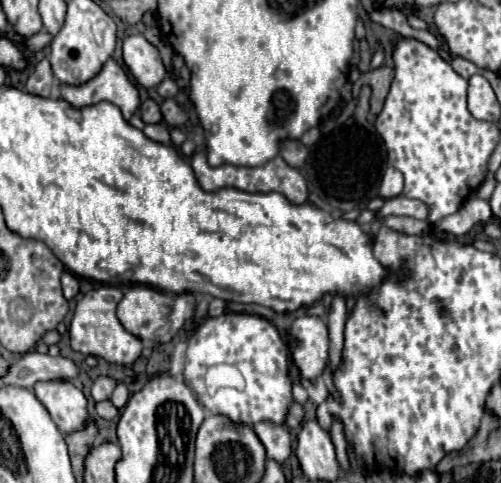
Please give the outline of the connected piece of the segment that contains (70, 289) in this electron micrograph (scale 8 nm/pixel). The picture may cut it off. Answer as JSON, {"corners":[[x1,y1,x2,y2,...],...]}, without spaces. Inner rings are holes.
{"corners":[[66,271,66,273,62,275,62,289,64,289,64,297,66,297,66,299,72,299,72,297,80,291,78,277,72,275,70,271]]}

